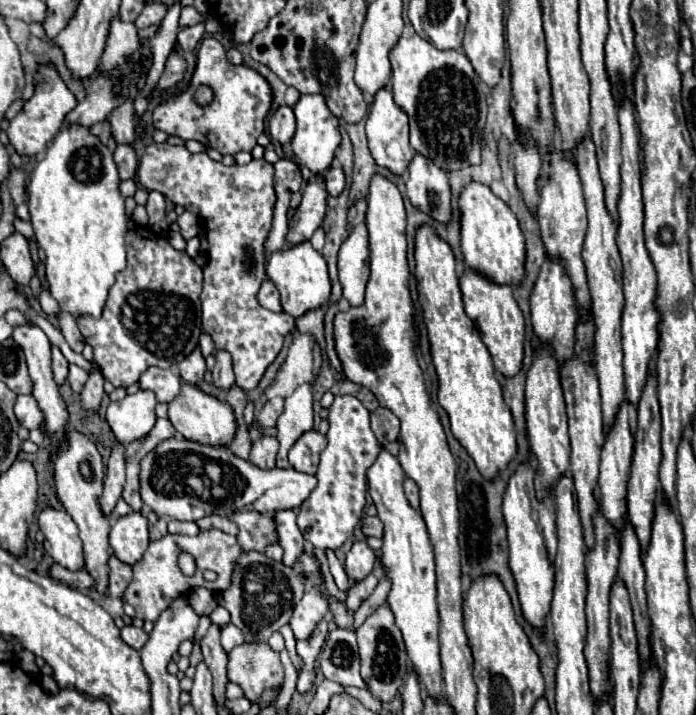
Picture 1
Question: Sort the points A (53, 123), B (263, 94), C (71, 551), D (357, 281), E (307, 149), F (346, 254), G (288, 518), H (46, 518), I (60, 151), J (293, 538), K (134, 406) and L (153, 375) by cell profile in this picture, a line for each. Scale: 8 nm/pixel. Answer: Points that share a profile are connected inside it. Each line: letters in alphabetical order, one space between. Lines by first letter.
A
B
C H
D F
E
G J
I
K
L

